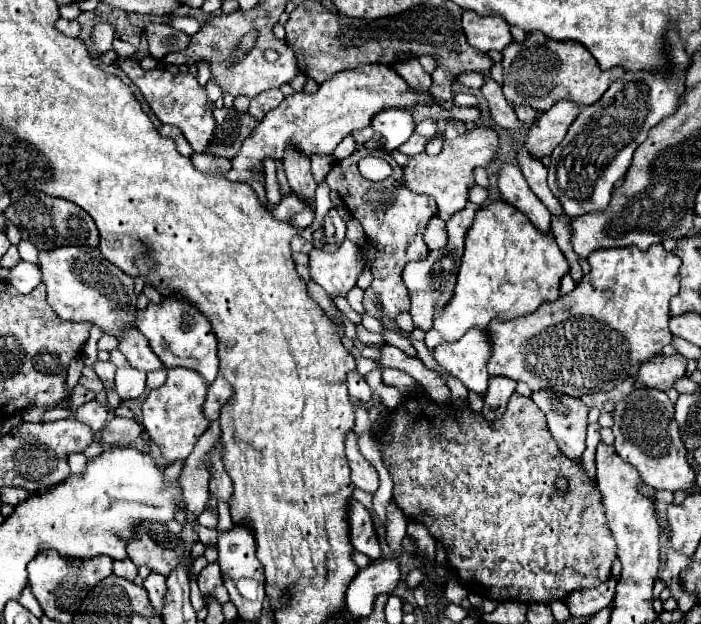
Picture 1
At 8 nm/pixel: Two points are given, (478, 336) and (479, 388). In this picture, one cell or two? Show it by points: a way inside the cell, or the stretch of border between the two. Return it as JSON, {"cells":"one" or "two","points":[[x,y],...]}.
{"cells":"one","points":[[478,383]]}

